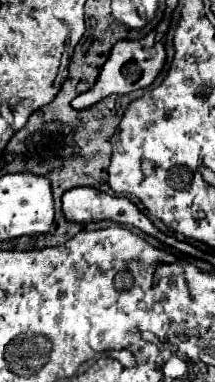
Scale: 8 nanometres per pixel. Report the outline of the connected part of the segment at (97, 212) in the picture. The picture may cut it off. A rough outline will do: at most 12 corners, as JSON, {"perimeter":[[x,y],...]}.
{"perimeter":[[90,186],[62,196],[68,222],[110,220],[166,236],[124,196]]}

